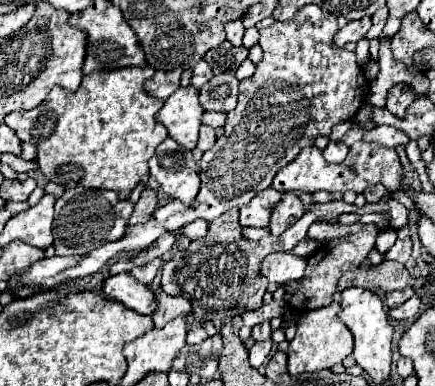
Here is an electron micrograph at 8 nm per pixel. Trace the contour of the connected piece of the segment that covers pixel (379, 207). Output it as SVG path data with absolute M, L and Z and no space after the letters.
M327 202L327 204L315 204L311 206L299 224L293 224L283 238L261 238L259 242L247 240L243 236L243 226L239 224L239 210L227 210L217 220L209 222L209 232L205 238L197 238L189 244L185 252L177 252L169 258L167 264L163 264L161 270L161 290L169 296L185 296L191 302L191 314L197 322L207 320L219 320L229 322L233 316L257 310L263 306L263 294L267 290L267 278L261 276L261 262L265 256L269 256L275 250L291 250L295 248L307 234L309 226L313 222L333 222L340 213L389 213L386 202L366 203L362 207L345 202Z

